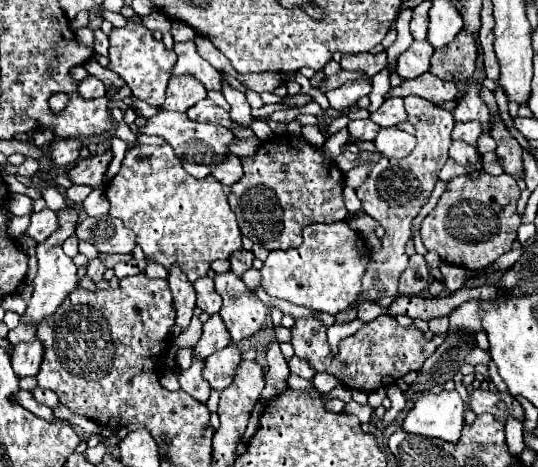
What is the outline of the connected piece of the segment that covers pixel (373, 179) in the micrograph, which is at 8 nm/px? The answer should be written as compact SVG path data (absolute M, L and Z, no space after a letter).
M407 96L405 110L409 114L409 122L415 126L415 150L407 158L393 160L391 164L375 164L365 182L357 188L363 210L385 228L385 236L381 238L383 250L381 254L371 256L373 262L369 262L367 272L362 278L363 294L359 296L359 302L365 298L378 300L384 296L397 296L397 280L409 260L405 254L405 244L411 238L411 222L429 200L429 194L439 180L439 170L447 160L447 150L451 144L451 130L455 124L451 112L441 110L433 102L419 96Z

